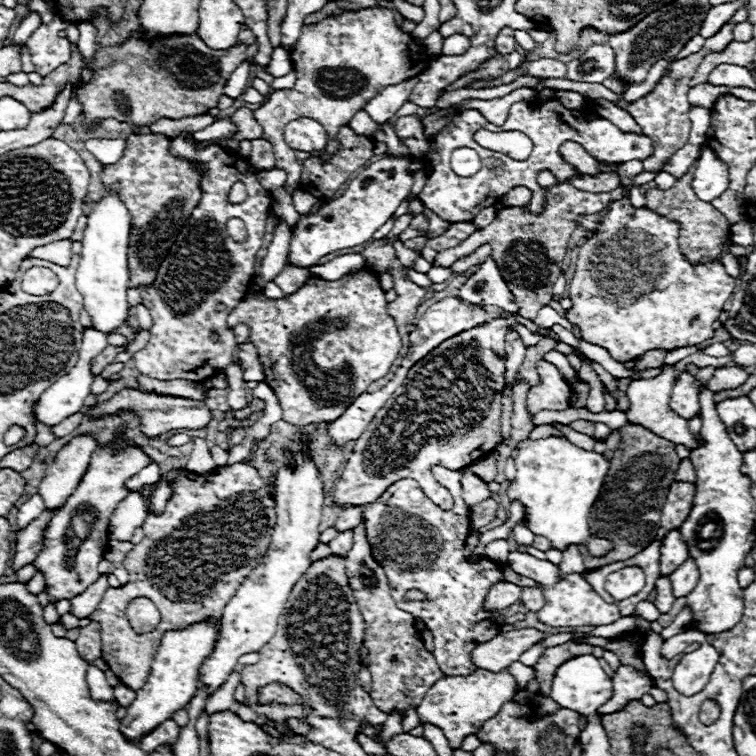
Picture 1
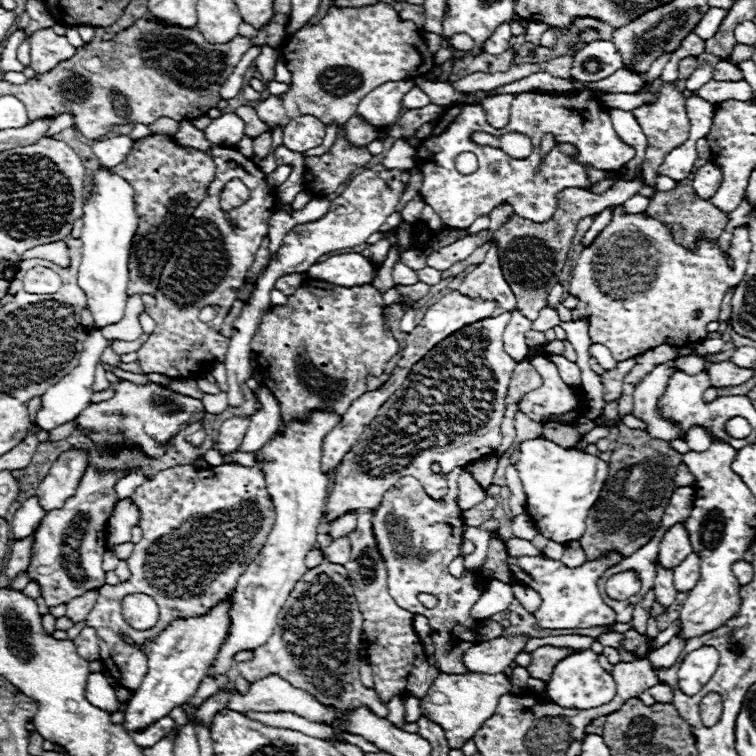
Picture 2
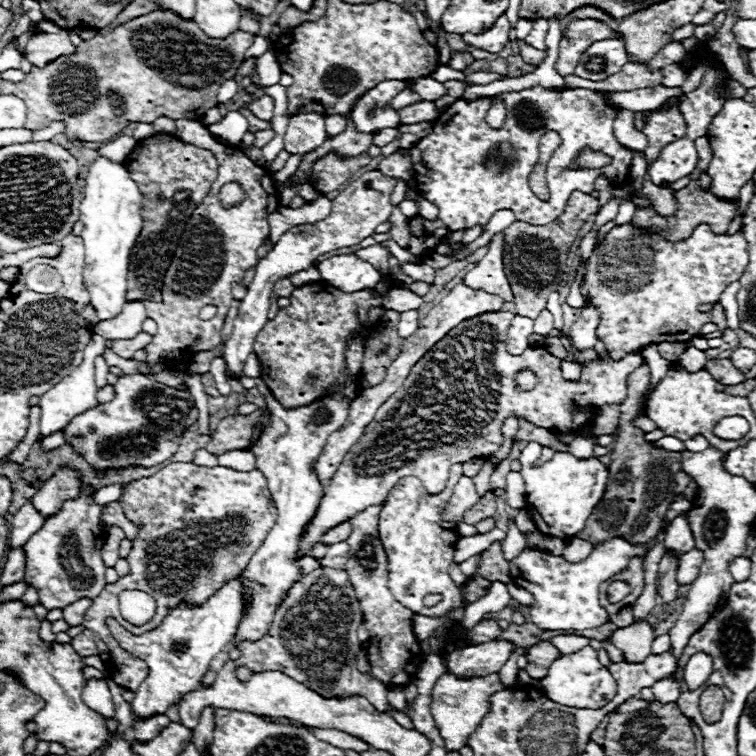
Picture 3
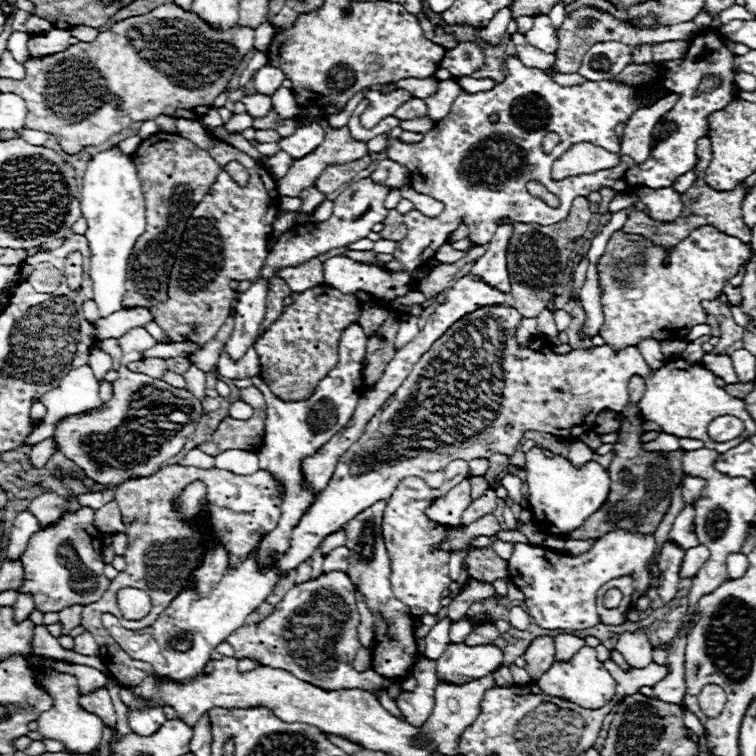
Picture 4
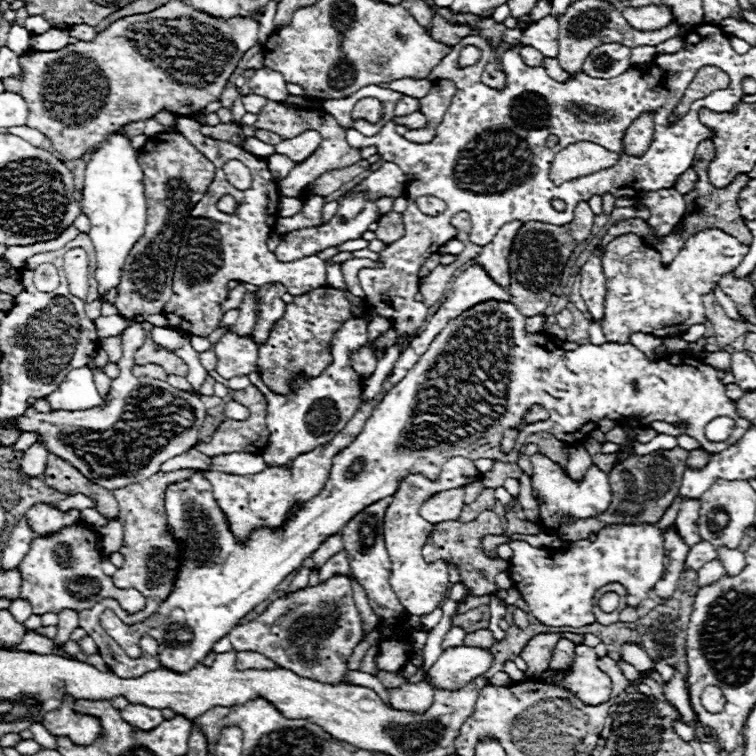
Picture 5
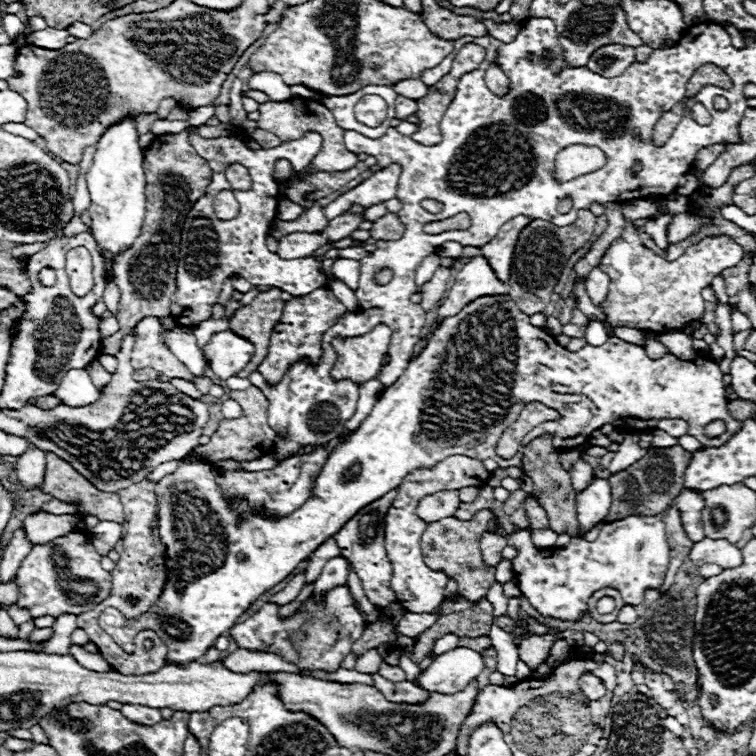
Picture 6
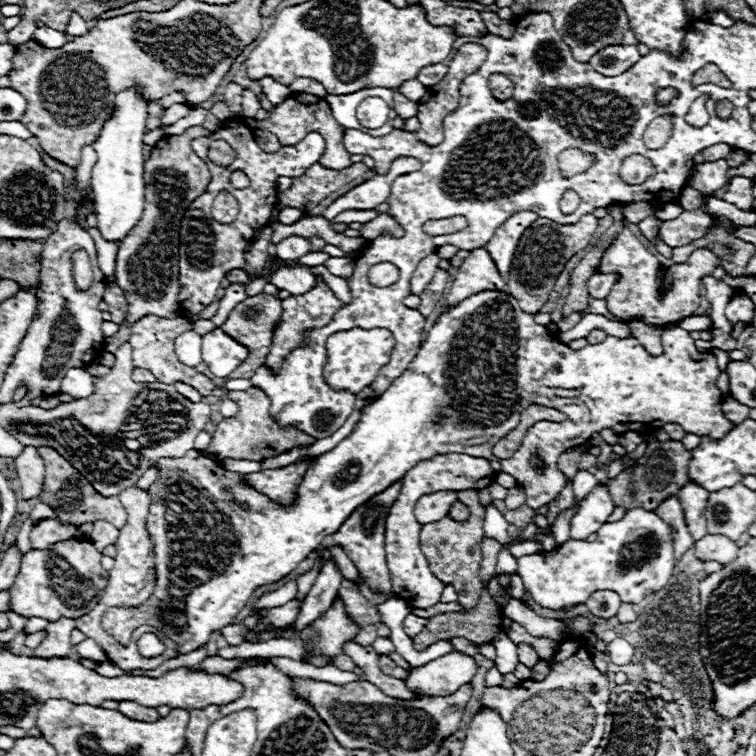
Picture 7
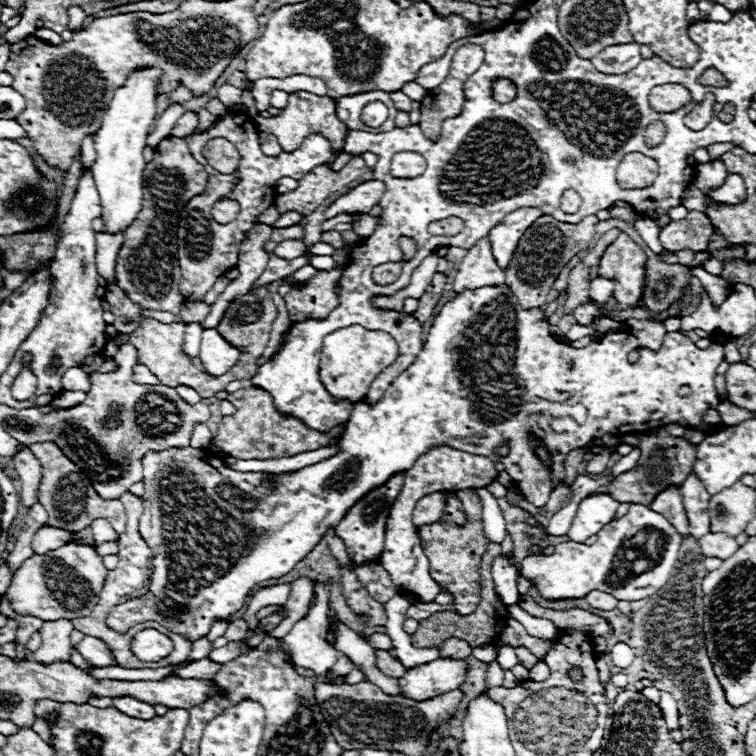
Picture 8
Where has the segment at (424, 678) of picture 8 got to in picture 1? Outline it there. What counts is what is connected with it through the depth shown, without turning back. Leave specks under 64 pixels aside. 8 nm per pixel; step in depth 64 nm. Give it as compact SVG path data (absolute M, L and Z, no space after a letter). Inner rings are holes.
M520 628L512 632L502 632L496 638L482 642L472 652L472 662L478 668L500 672L508 668L512 662L516 662L528 648L532 648L536 642L544 640L548 634L536 630L536 628Z

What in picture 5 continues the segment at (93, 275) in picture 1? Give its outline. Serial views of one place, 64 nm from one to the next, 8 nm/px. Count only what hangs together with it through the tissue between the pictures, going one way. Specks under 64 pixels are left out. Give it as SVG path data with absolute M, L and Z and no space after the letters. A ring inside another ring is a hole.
M110 134L100 148L92 154L82 188L82 212L90 218L90 240L96 252L96 274L98 280L98 300L102 302L102 316L116 314L116 306L104 300L110 288L118 288L124 260L136 240L144 234L146 226L146 198L144 198L144 176L138 164L138 150L130 146L130 140Z

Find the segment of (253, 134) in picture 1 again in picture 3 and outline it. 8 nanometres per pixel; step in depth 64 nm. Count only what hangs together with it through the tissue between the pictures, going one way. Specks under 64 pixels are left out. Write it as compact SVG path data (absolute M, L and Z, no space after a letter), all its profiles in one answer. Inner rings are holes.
M242 108L242 114L248 118L248 124L250 124L248 130L250 130L250 132L258 132L258 130L266 130L266 128L270 128L270 122L256 118L248 108Z

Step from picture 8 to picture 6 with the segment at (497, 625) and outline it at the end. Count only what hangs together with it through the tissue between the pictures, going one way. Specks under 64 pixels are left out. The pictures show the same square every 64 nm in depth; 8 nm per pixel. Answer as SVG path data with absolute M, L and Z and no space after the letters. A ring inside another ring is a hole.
M486 532L486 534L480 538L480 548L482 548L482 556L484 556L486 564L490 564L490 566L498 564L498 562L502 560L502 558L500 558L500 552L502 552L504 546L506 546L506 538L504 538L504 536ZM482 598L474 608L468 608L464 612L454 612L454 614L446 614L442 616L432 628L428 628L426 632L420 634L416 646L412 648L412 656L410 660L420 664L424 654L432 648L432 642L438 640L444 634L458 634L458 636L484 636L490 632L490 624L492 624L492 604Z

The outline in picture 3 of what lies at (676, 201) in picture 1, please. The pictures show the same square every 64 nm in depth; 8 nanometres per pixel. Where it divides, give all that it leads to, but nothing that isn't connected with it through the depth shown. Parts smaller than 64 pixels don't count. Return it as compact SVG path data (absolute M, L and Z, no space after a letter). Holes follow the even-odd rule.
M696 176L690 178L690 184L682 190L676 190L674 192L674 198L678 200L678 210L674 212L674 216L660 216L656 214L654 206L648 206L644 210L638 210L632 218L632 222L638 226L638 228L656 228L658 232L662 232L670 242L680 242L680 240L686 240L688 236L692 236L694 228L700 226L700 224L708 224L712 228L712 232L716 234L725 234L728 230L728 224L736 212L736 206L738 202L726 202L726 200L718 200L712 192L702 192L698 186L696 186Z

